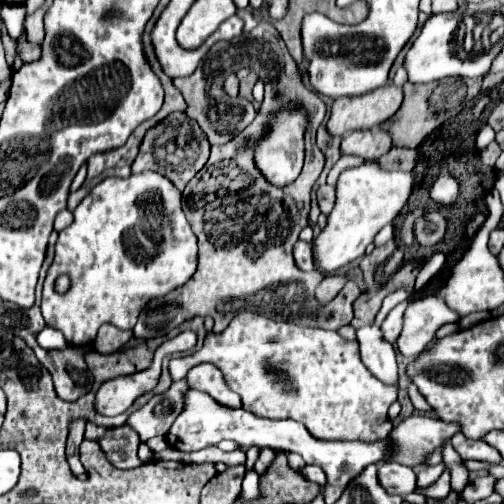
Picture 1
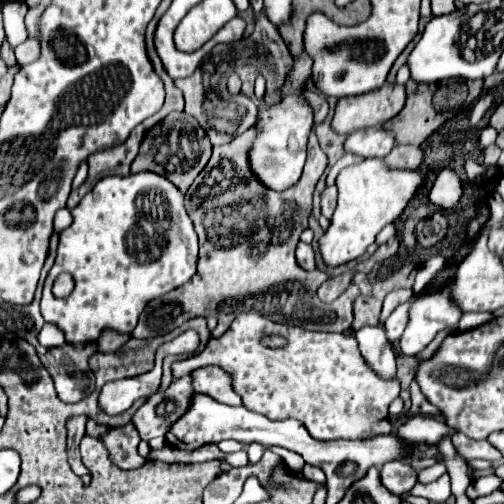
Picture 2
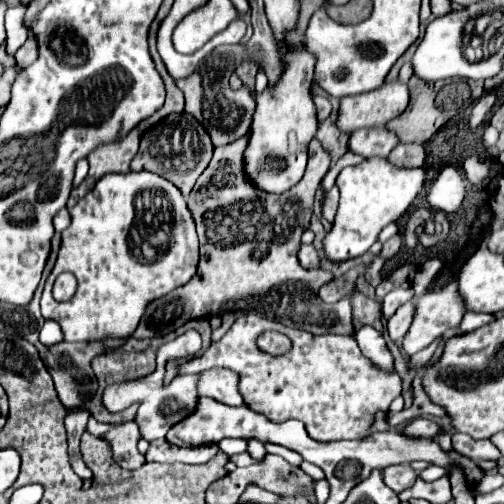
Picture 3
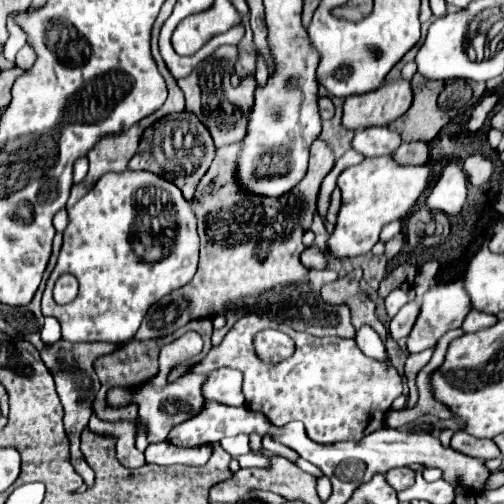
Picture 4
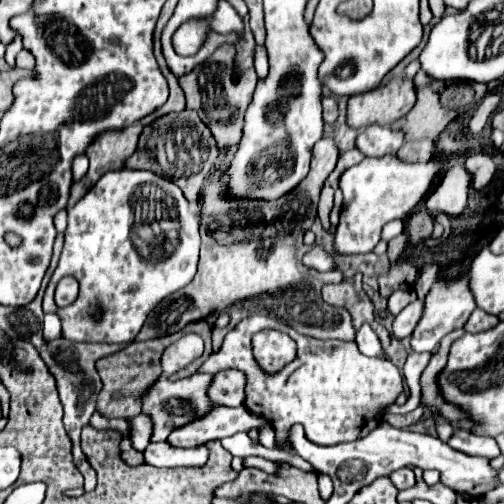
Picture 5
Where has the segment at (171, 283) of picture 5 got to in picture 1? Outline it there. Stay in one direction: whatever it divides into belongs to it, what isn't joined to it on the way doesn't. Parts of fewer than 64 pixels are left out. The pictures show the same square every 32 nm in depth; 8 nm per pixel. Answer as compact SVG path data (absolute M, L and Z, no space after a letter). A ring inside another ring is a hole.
M142 172L142 174L136 174L136 176L130 176L130 178L106 178L104 182L100 182L80 204L78 208L74 210L74 222L64 228L62 232L58 232L58 240L56 240L56 256L54 256L54 262L46 274L46 280L44 280L44 294L42 294L42 316L44 316L45 323L56 330L60 330L66 338L66 342L70 346L86 346L86 344L92 344L90 340L96 338L96 332L100 328L102 322L110 322L114 324L116 328L120 330L132 330L134 324L136 324L136 318L140 314L140 310L154 298L160 298L160 296L166 296L170 290L182 286L184 282L190 280L190 276L196 272L196 266L198 266L198 246L196 246L196 236L192 234L190 226L188 226L188 220L184 218L184 212L182 212L182 206L180 206L180 190L164 176L160 176L158 172ZM152 200L158 200L160 206L156 210L150 210L150 202ZM142 218L168 218L168 226L142 226ZM66 274L70 278L70 288L68 292L64 294L58 294L54 290L54 284L58 280L58 276Z

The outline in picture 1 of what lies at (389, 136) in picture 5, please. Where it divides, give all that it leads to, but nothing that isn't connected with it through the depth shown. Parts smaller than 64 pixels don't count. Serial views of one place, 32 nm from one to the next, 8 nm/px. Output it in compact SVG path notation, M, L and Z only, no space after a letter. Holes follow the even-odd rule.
M380 128L370 130L358 130L342 138L340 152L360 156L364 160L378 160L382 154L386 154L392 148L392 138L388 132Z

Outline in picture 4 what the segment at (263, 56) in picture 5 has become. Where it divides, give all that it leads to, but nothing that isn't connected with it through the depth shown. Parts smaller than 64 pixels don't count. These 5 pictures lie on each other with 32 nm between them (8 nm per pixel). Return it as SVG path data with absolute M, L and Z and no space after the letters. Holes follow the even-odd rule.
M260 56L257 58L257 62L256 62L255 77L256 77L256 81L257 81L257 87L264 86L269 77L267 64L266 64L264 58L262 58Z

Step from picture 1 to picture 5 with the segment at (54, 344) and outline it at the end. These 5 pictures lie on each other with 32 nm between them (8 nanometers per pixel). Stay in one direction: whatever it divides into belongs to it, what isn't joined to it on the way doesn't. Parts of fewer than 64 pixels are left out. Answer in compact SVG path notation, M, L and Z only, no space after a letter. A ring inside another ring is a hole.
M46 314L44 316L44 340L56 340L60 338L61 334L61 321L54 316L54 314Z

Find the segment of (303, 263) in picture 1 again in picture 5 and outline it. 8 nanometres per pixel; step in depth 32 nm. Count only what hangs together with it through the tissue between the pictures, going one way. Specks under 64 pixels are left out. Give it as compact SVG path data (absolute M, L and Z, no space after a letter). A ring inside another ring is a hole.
M314 246L308 254L304 254L302 262L304 262L304 266L320 270L320 272L326 272L326 270L334 268L334 258L328 252L324 252L320 246Z

